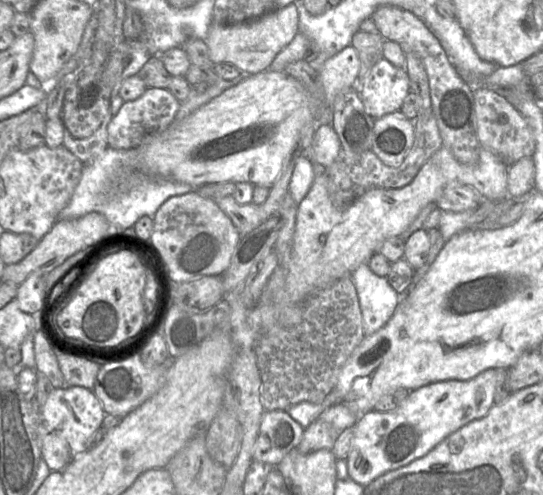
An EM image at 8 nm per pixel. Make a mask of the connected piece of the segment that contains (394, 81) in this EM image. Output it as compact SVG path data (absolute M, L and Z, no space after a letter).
M383 57L364 78L360 97L366 112L378 119L400 110L409 92L406 69L393 65Z

